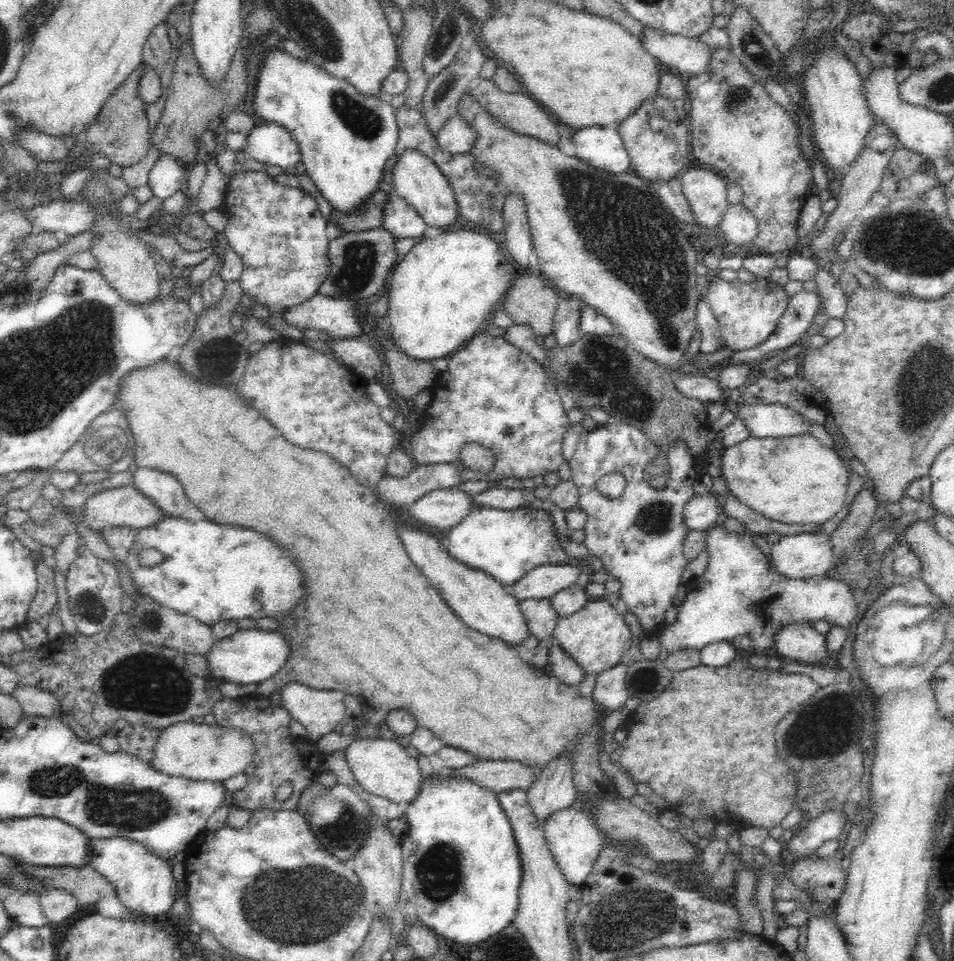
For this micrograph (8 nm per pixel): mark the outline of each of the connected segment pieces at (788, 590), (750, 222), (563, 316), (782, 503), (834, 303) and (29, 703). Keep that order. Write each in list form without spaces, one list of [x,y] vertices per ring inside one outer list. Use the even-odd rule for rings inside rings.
[[[719,523],[707,530],[705,549],[710,557],[708,567],[704,574],[688,583],[687,595],[677,607],[678,612],[674,622],[666,623],[661,627],[658,633],[660,653],[657,658],[664,659],[664,656],[675,650],[700,650],[712,643],[732,641],[732,638],[738,634],[750,634],[751,646],[757,654],[770,654],[770,650],[774,650],[774,634],[786,624],[826,620],[830,625],[840,624],[847,628],[850,622],[854,622],[857,596],[850,591],[851,586],[834,577],[786,578],[780,575],[774,569],[772,562],[770,563],[768,558],[754,546],[752,537],[750,531],[741,534],[726,532]]]
[[[738,203],[730,205],[723,214],[719,230],[730,247],[753,246],[753,240],[759,233],[758,221],[754,215],[743,205]]]
[[[562,296],[551,329],[559,348],[568,348],[582,337],[578,322],[583,306],[583,301],[578,297],[563,300]]]
[[[810,432],[764,438],[750,435],[724,448],[719,465],[729,494],[767,519],[821,525],[845,507],[850,469],[838,449],[826,447]]]
[[[824,268],[817,269],[815,275],[818,291],[824,302],[825,312],[829,318],[842,319],[846,314],[847,296],[840,284]]]
[[[18,683],[10,695],[16,698],[23,712],[28,715],[52,718],[58,717],[62,711],[58,699],[52,693],[36,687]]]

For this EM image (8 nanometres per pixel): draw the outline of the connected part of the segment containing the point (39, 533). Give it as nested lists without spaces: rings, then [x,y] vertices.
[[[55,509],[53,517],[47,525],[38,525],[28,519],[20,524],[22,530],[34,540],[35,546],[48,546],[54,549],[60,545],[60,541],[65,534],[74,531],[72,519],[64,515],[60,509]]]

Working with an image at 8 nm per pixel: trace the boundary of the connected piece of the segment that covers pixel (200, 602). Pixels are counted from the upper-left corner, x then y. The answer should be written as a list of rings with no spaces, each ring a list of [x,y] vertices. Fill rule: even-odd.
[[[164,517],[154,524],[138,529],[132,550],[123,557],[142,595],[150,597],[156,603],[178,614],[192,616],[208,626],[223,620],[240,620],[240,618],[258,620],[268,616],[282,620],[282,616],[286,616],[286,612],[290,612],[290,608],[294,608],[294,604],[298,604],[298,600],[302,600],[302,596],[306,594],[302,592],[302,572],[298,570],[294,560],[290,560],[290,556],[286,556],[286,552],[266,536],[238,526],[220,526],[208,520],[194,522],[188,519]],[[146,548],[156,548],[161,553],[160,564],[148,568],[140,566],[138,550]]]

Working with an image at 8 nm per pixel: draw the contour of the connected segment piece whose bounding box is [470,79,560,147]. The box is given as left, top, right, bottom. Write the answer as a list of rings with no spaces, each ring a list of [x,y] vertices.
[[[485,80],[476,88],[470,90],[474,99],[482,105],[482,108],[486,109],[496,121],[501,122],[506,128],[513,130],[521,135],[531,136],[532,138],[541,140],[546,144],[556,147],[560,136],[556,134],[556,124],[548,118],[546,112],[540,110],[538,101],[528,96],[526,92],[522,93],[506,93],[498,90],[498,87],[494,85],[494,81]]]

